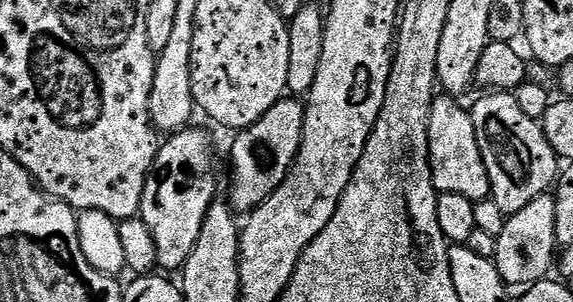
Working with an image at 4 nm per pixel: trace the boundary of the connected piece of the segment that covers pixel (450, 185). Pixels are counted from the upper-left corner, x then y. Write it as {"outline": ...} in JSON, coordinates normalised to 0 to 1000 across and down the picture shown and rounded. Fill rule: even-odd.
{"outline":[[[764,321],[750,361],[750,566],[757,579],[757,623],[766,639],[803,639],[832,666],[852,646],[848,550],[831,467],[820,368],[799,341],[805,338],[792,321]]]}

